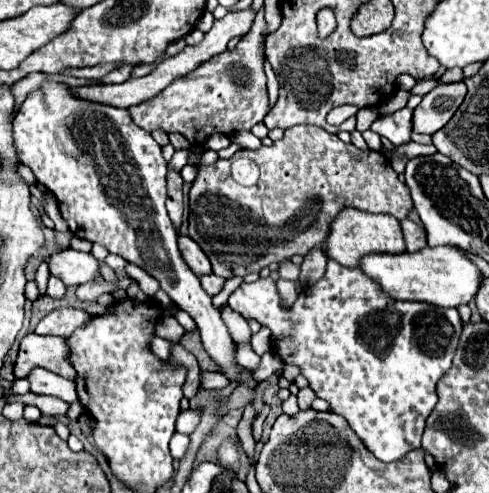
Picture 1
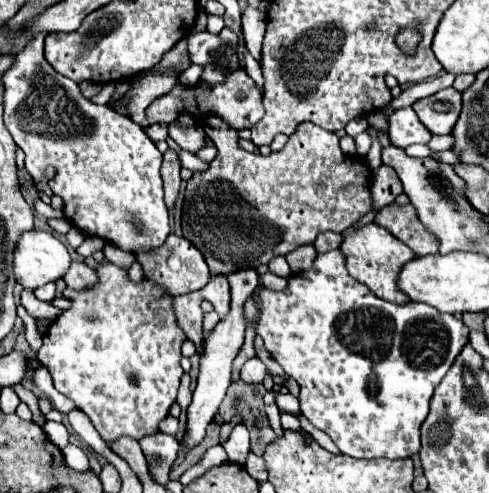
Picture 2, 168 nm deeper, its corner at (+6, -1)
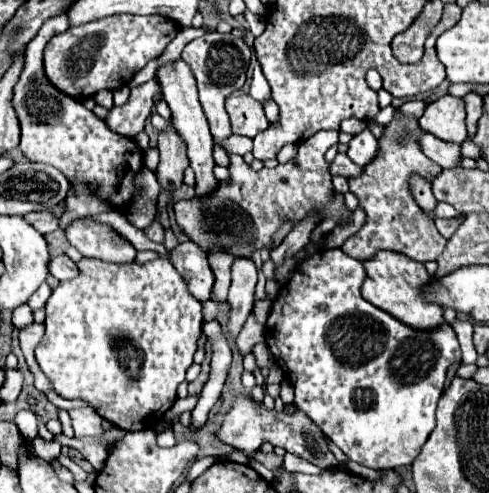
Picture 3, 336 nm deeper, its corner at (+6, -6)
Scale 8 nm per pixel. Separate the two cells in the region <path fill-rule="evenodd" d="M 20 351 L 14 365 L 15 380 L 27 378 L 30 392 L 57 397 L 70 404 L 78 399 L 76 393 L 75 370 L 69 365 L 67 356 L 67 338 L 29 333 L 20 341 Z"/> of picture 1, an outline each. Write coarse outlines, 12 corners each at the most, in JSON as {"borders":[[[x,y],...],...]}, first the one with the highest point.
{"borders":[[[29,333],[15,380],[41,368],[74,380],[67,338]],[[37,368],[28,374],[30,392],[78,399],[73,380]]]}

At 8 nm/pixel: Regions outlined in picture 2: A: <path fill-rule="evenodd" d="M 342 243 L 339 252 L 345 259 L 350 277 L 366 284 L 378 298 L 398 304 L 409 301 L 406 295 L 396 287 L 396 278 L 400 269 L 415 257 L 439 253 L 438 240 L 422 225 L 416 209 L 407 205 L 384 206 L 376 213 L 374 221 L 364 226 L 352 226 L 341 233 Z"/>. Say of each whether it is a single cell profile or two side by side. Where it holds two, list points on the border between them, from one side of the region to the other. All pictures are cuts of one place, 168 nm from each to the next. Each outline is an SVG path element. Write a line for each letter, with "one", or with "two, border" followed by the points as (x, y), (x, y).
A: two, border (373, 222), (378, 223), (405, 243), (415, 256)

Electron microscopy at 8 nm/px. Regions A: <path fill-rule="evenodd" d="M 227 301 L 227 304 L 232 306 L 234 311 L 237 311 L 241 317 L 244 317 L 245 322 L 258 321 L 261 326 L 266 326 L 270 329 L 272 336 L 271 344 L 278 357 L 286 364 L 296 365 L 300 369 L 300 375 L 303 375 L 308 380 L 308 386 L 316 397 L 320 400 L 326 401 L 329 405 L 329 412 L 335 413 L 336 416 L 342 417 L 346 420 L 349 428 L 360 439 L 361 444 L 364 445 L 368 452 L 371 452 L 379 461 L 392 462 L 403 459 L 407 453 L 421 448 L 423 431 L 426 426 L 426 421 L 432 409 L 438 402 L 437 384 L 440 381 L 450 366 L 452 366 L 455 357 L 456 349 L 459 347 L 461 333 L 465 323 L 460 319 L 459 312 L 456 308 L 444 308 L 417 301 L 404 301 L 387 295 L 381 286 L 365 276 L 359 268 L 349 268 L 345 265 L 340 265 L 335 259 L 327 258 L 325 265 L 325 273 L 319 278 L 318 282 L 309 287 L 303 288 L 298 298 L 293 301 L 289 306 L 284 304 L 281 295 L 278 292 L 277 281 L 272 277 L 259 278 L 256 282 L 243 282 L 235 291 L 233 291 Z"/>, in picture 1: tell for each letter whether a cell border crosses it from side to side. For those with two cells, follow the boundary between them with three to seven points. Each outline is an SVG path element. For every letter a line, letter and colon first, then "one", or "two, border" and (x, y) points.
A: one

